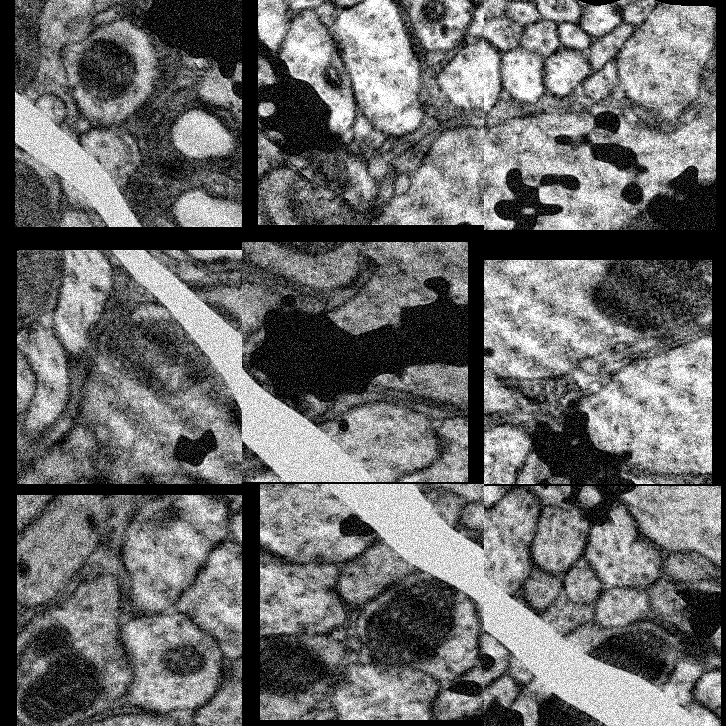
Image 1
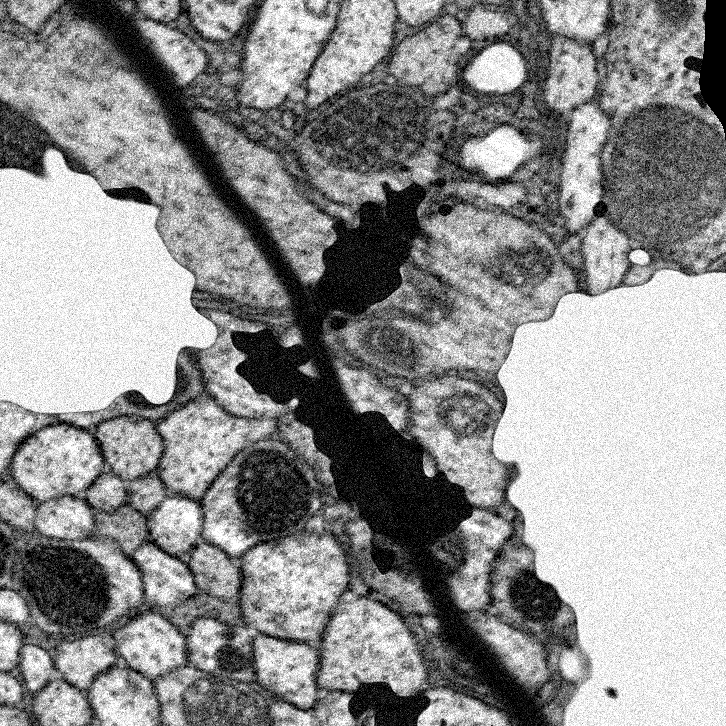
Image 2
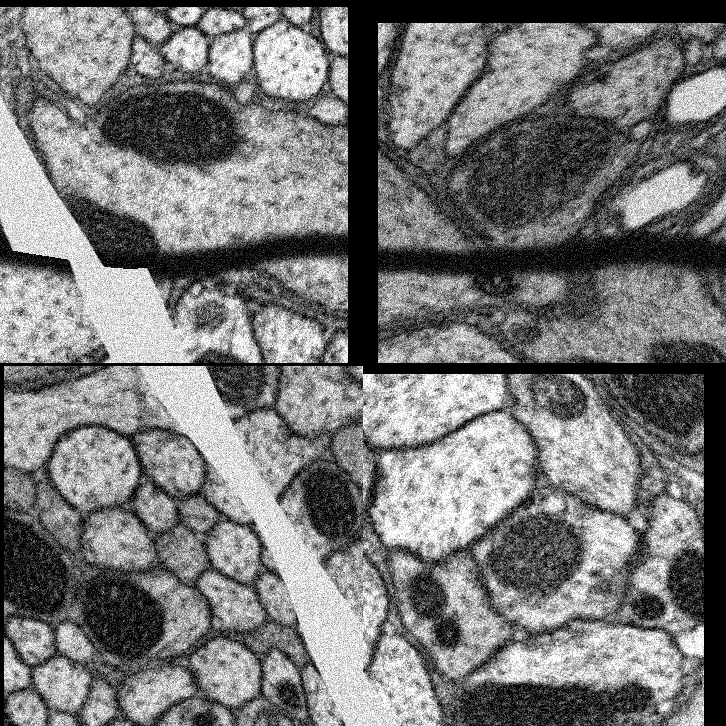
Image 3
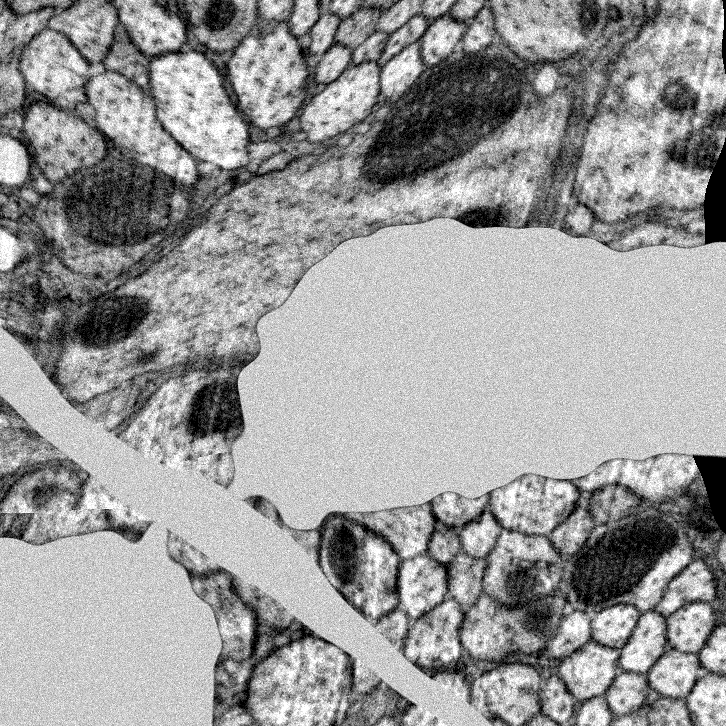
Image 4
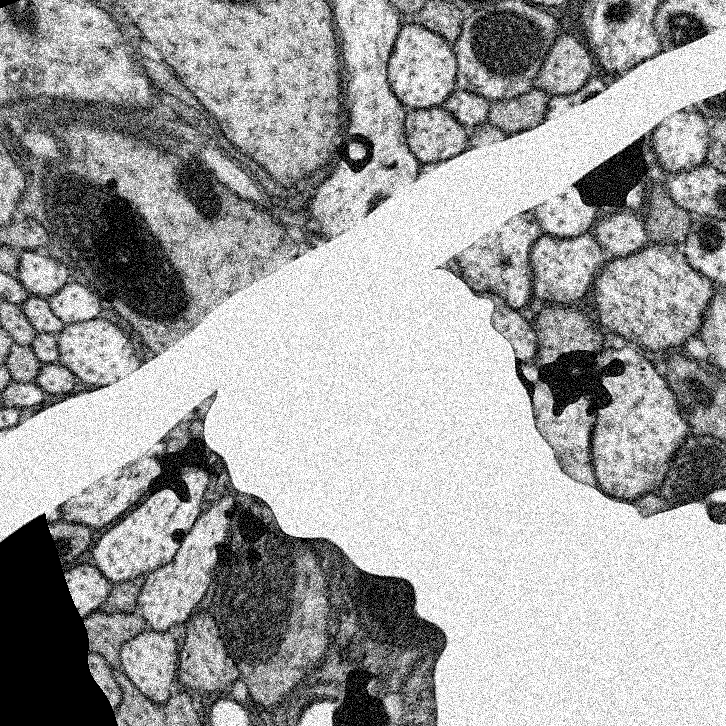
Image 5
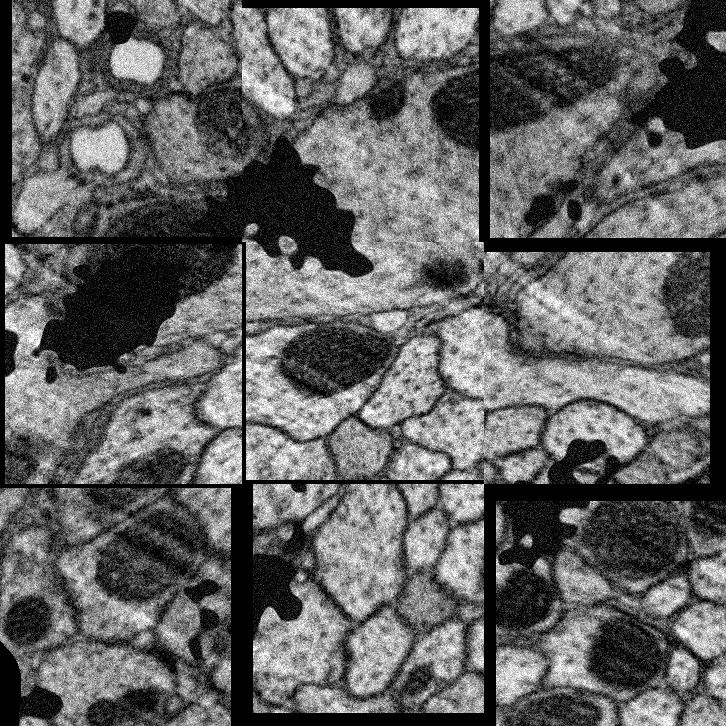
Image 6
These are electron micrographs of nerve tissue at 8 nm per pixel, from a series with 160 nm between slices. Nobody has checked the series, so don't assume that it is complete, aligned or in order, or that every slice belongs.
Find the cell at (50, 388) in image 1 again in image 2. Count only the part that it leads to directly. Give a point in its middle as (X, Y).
(607, 255)

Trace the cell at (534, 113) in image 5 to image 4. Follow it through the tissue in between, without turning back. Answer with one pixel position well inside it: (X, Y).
(464, 576)

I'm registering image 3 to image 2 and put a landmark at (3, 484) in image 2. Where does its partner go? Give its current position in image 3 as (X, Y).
(26, 481)

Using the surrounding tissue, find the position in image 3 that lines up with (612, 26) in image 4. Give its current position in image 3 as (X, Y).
(17, 64)

